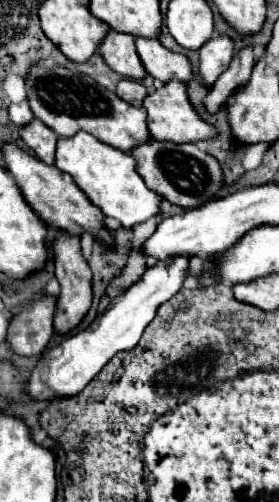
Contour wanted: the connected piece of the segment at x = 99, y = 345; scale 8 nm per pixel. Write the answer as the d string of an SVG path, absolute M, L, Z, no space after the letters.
M177 258L175 262L157 262L153 268L145 270L139 282L135 282L127 292L117 296L109 304L109 308L93 320L89 328L63 340L51 350L45 350L39 364L29 376L29 394L35 400L79 394L79 390L83 390L83 386L87 386L87 382L91 382L117 352L131 350L139 342L141 332L153 320L155 310L183 288L183 270L187 270L187 258Z

